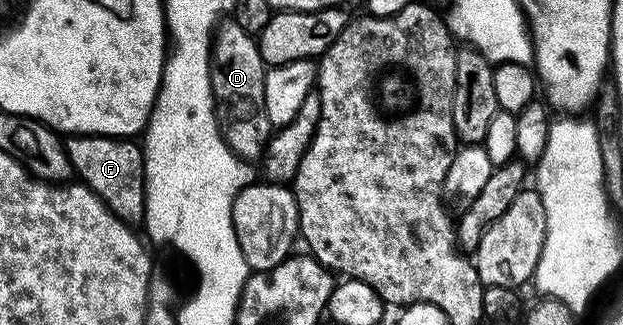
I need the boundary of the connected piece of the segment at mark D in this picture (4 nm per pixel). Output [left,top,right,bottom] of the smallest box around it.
[210,21,273,162]

